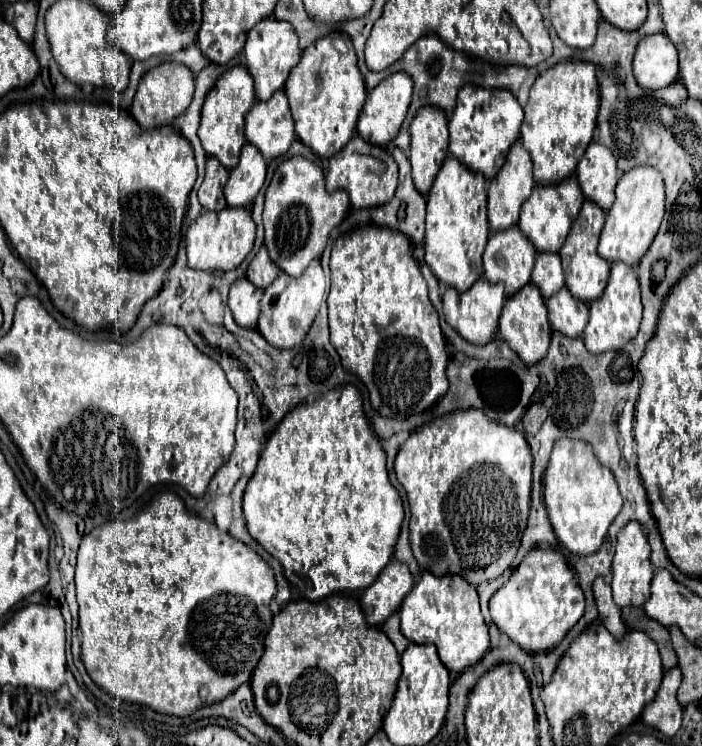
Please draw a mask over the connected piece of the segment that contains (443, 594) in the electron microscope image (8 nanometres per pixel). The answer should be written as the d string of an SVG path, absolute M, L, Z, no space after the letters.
M423 573L421 581L405 597L399 615L401 633L411 643L433 643L437 647L441 663L445 663L449 671L461 673L477 665L489 649L487 623L483 621L479 609L477 589L461 575L435 577L431 573Z

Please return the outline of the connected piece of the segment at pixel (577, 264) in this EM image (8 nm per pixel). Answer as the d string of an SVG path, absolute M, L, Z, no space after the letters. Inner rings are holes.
M587 199L585 207L581 207L581 215L577 217L577 223L573 223L573 231L569 233L569 239L565 239L565 243L559 251L559 255L563 259L567 289L571 291L573 297L585 299L585 303L599 299L603 295L603 291L607 287L607 279L609 279L611 265L597 253L597 243L599 243L603 223L605 223L605 211Z

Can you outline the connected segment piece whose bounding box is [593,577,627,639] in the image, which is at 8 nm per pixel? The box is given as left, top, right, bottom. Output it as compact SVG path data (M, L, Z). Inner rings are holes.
M597 577L595 583L593 583L593 593L595 593L595 603L597 603L597 609L599 609L601 623L609 629L609 633L615 639L623 639L623 635L627 633L627 627L621 619L621 609L613 603L611 585L603 577Z

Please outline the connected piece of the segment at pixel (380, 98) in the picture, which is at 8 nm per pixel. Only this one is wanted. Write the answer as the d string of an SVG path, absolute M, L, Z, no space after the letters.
M399 71L399 73L391 73L387 79L383 79L373 91L367 93L367 101L361 109L359 121L357 121L357 133L373 145L381 145L385 147L401 129L401 123L405 121L409 103L411 103L411 95L413 95L413 81L407 73Z

